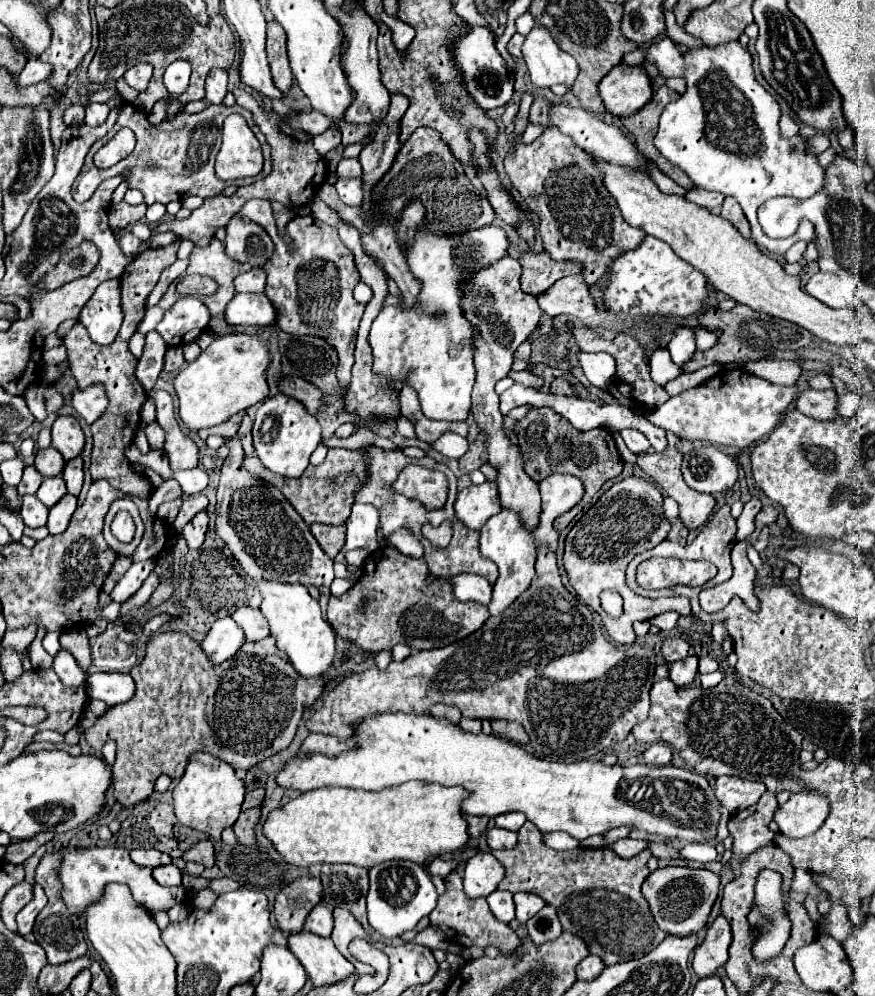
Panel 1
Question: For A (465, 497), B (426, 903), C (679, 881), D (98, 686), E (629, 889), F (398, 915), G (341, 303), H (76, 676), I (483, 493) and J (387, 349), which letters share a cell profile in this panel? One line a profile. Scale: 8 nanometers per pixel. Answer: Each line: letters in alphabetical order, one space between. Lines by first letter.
A I
B F
C
D
E
G
H
J

